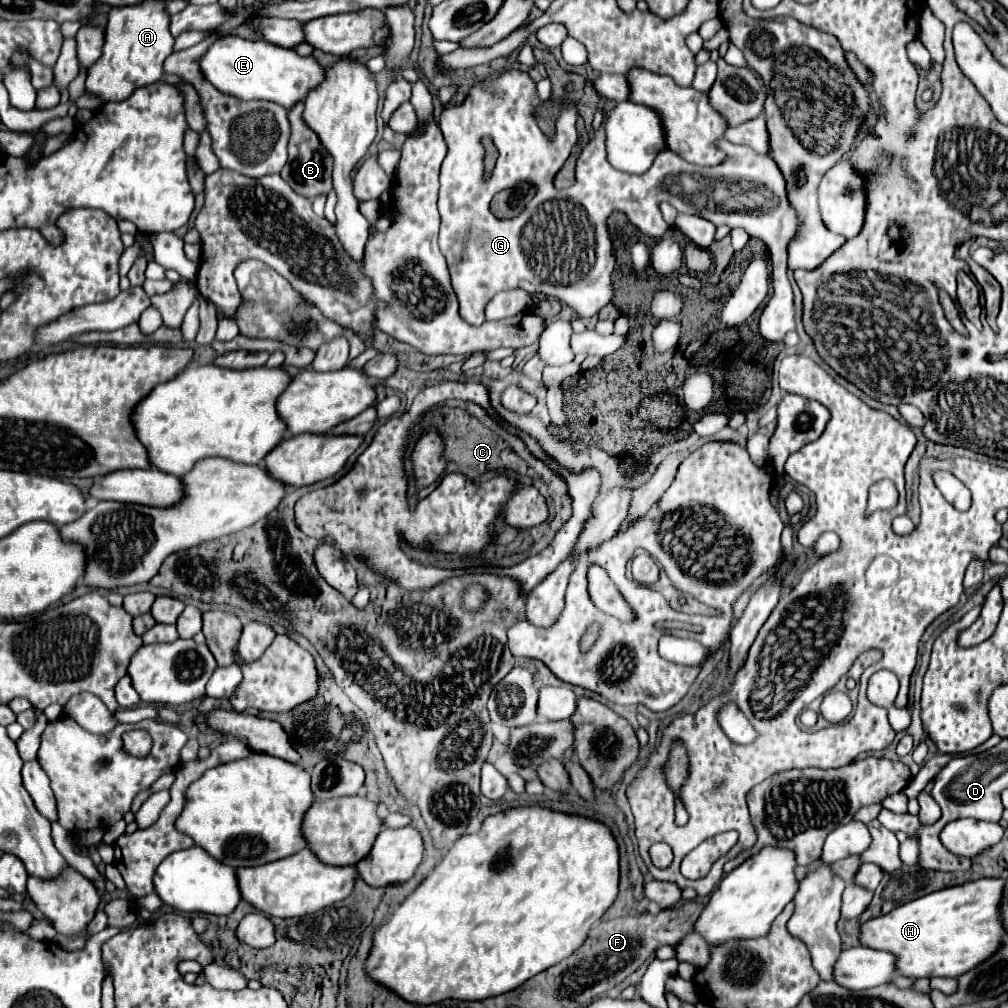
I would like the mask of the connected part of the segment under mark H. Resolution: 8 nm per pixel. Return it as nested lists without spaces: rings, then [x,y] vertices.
[[[978,879],[968,881],[964,885],[946,887],[942,891],[928,893],[916,901],[910,901],[906,905],[896,907],[892,913],[872,919],[862,925],[860,929],[860,941],[866,947],[890,951],[898,957],[898,973],[906,977],[960,977],[966,971],[974,969],[976,965],[984,963],[988,957],[992,957],[1004,941],[1004,927],[1002,927],[1002,879]]]

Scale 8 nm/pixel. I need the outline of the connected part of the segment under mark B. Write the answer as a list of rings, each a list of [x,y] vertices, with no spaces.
[[[300,103],[300,105],[296,105],[296,109],[288,111],[292,135],[290,135],[290,143],[288,143],[288,161],[280,175],[284,177],[284,181],[288,181],[288,185],[296,193],[300,193],[306,199],[314,199],[318,195],[328,195],[332,191],[332,157],[320,145],[318,137],[314,133],[310,133],[310,129],[304,125],[304,121],[300,117],[302,109],[304,109],[304,103]]]

